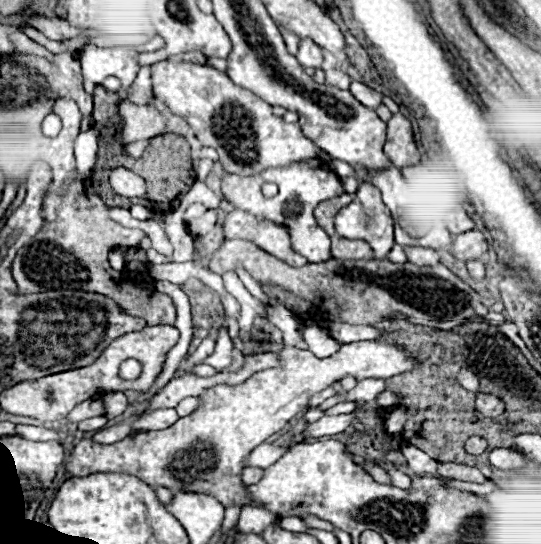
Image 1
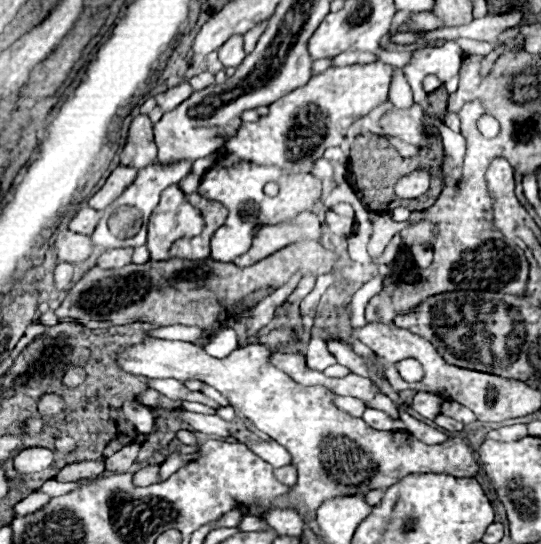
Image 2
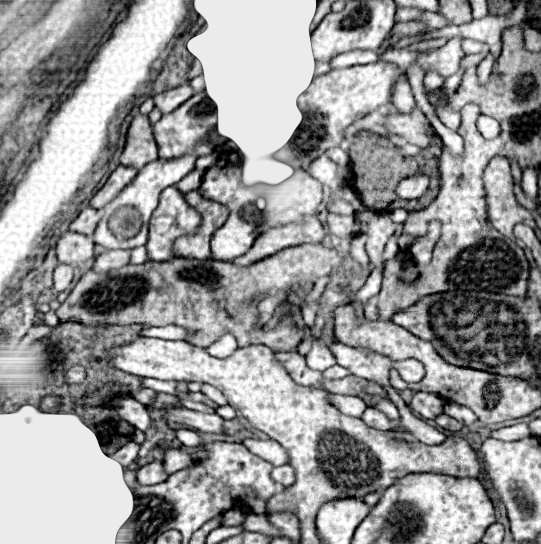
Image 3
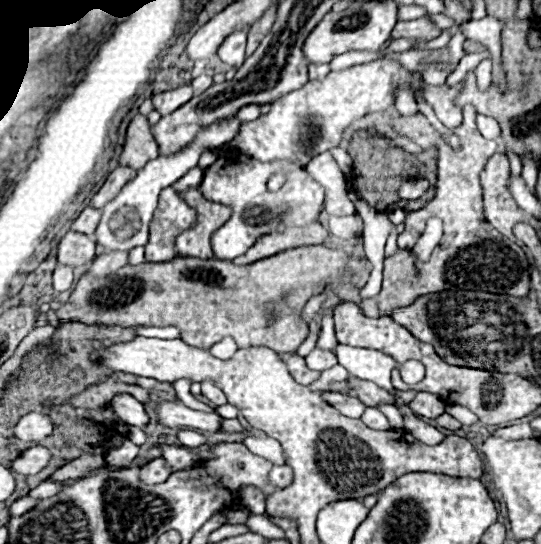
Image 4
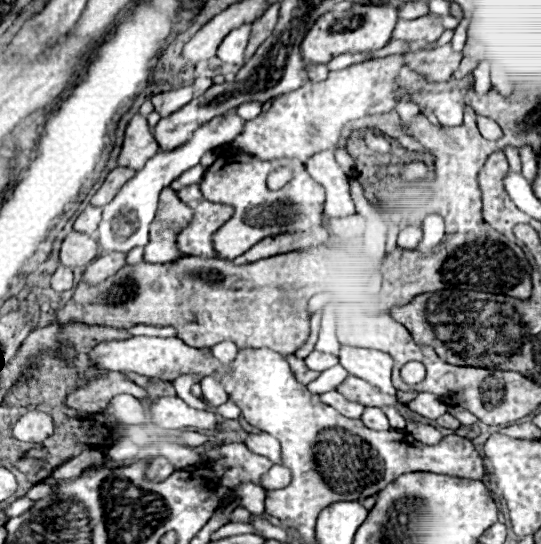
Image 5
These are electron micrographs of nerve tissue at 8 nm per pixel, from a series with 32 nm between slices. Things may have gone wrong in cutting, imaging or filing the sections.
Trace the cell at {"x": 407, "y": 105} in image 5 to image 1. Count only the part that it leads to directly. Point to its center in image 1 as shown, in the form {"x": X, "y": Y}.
{"x": 140, "y": 94}

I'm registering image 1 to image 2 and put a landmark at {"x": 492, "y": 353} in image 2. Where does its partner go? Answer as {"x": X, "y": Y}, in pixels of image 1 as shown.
{"x": 48, "y": 353}

